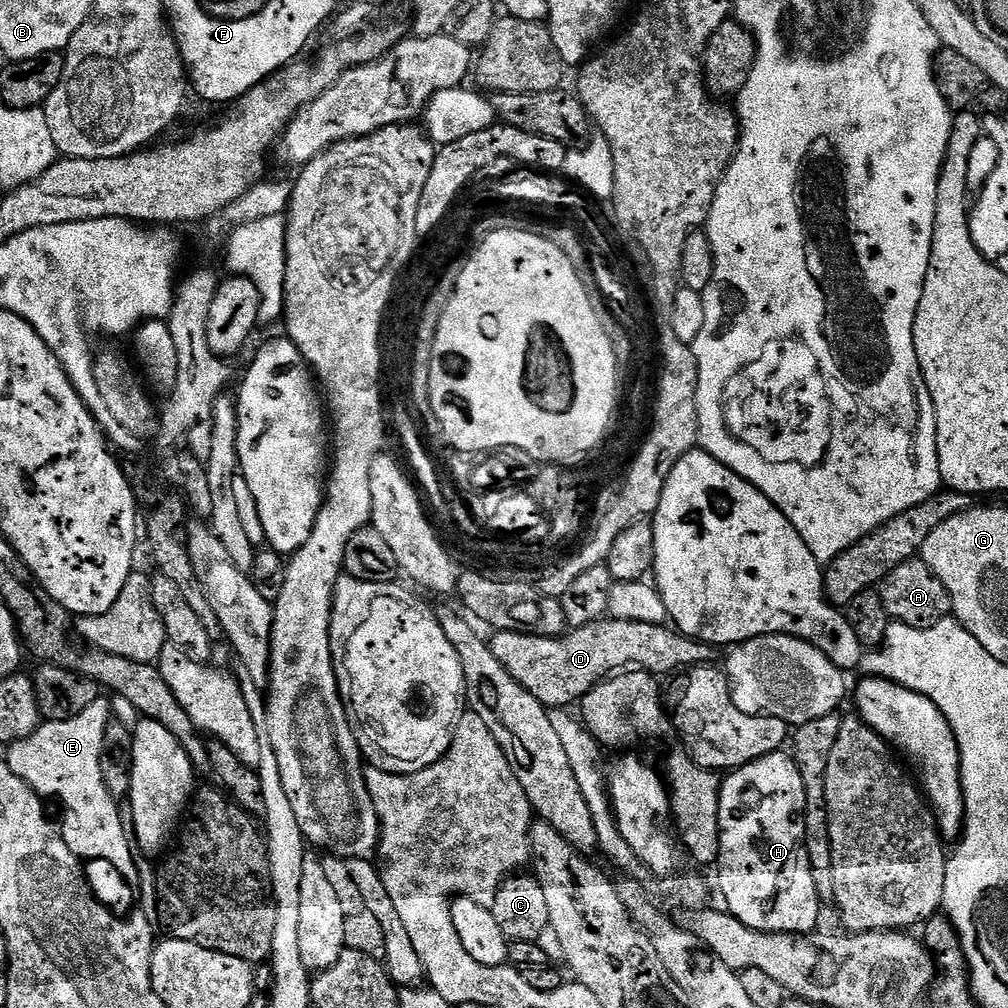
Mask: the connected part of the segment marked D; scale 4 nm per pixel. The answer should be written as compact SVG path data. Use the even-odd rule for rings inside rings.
M605 618L598 622L590 622L590 626L573 628L565 631L563 636L535 636L525 632L498 632L493 631L488 640L488 649L502 662L502 666L538 702L542 702L549 710L564 710L575 705L581 696L601 680L607 680L609 676L628 670L635 666L637 669L652 673L657 678L664 678L667 672L676 672L695 668L697 666L708 666L713 663L717 649L711 644L701 644L698 640L691 640L689 636L683 636L677 632L675 627L664 624L647 624L646 622L626 622L625 620L614 620Z

